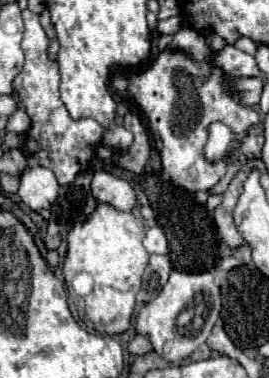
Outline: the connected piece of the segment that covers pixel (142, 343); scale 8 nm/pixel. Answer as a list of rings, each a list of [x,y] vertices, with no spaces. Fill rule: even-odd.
[[[135,335],[131,341],[129,341],[129,353],[131,355],[147,355],[147,353],[151,353],[153,351],[153,345],[151,345],[151,341],[147,339],[147,337],[143,337],[143,335]]]

